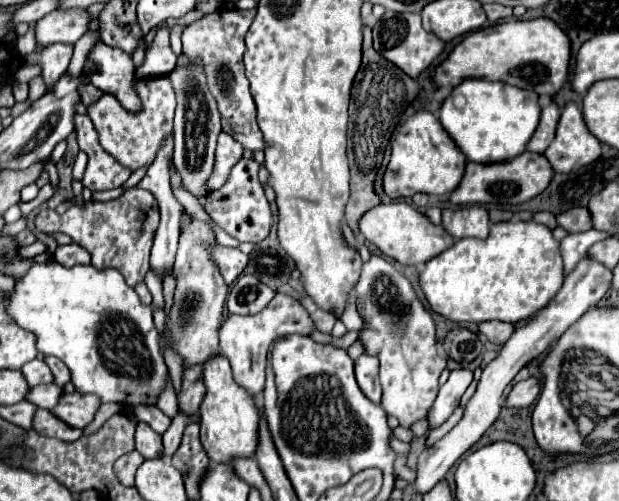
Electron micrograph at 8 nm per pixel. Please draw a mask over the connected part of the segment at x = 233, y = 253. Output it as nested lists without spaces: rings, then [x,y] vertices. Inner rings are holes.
[[[219,244],[219,248],[215,248],[215,262],[219,264],[219,270],[225,282],[233,284],[249,264],[249,256],[237,248],[227,248]]]

